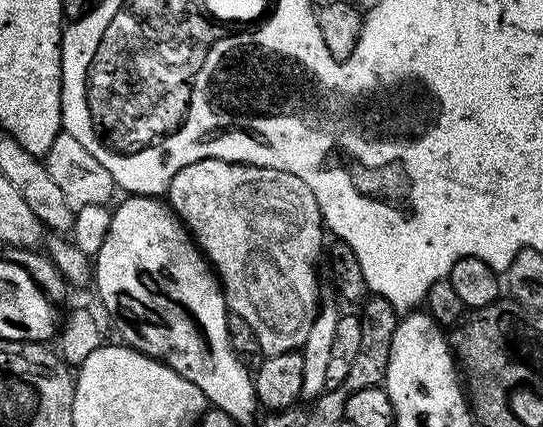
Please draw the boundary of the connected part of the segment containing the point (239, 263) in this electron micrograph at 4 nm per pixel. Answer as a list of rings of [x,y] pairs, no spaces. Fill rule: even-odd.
[[[201,159],[192,165],[184,165],[172,177],[168,192],[168,203],[175,215],[182,220],[187,231],[190,232],[193,242],[197,244],[203,255],[206,256],[211,268],[216,272],[216,278],[221,286],[222,294],[226,296],[227,308],[234,315],[244,317],[252,329],[256,329],[258,338],[258,349],[263,356],[284,354],[289,351],[298,351],[308,341],[308,333],[312,333],[312,321],[318,315],[320,300],[318,300],[318,275],[314,272],[313,255],[317,253],[318,246],[322,243],[324,236],[324,224],[322,214],[316,205],[316,197],[296,177],[287,171],[272,169],[271,167],[257,167],[247,163],[233,163],[223,159]]]

